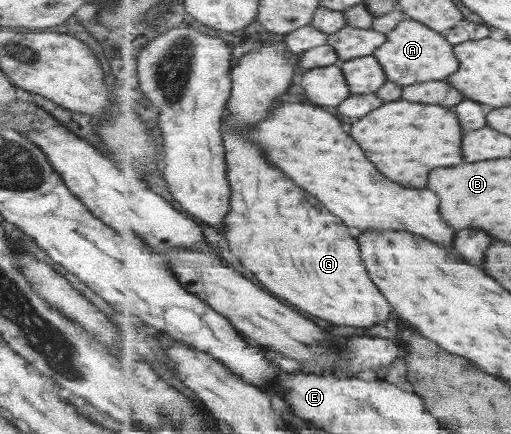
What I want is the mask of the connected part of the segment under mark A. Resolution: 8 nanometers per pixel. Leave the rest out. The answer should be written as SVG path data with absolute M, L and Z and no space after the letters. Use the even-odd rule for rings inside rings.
M406 19L388 35L388 42L381 46L375 55L387 70L388 80L402 84L415 85L428 80L444 80L460 70L460 58L456 49L447 38L446 33L426 25L416 19Z

